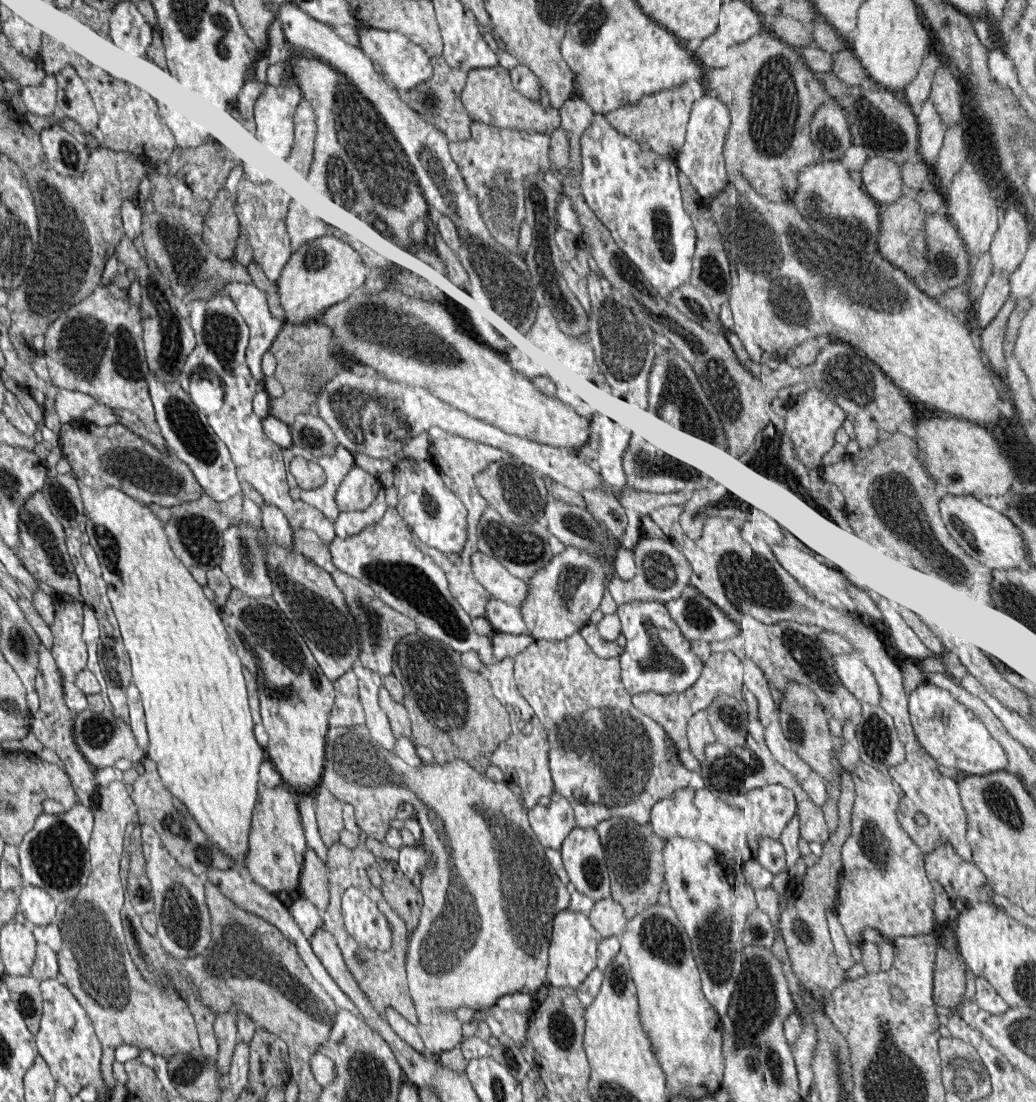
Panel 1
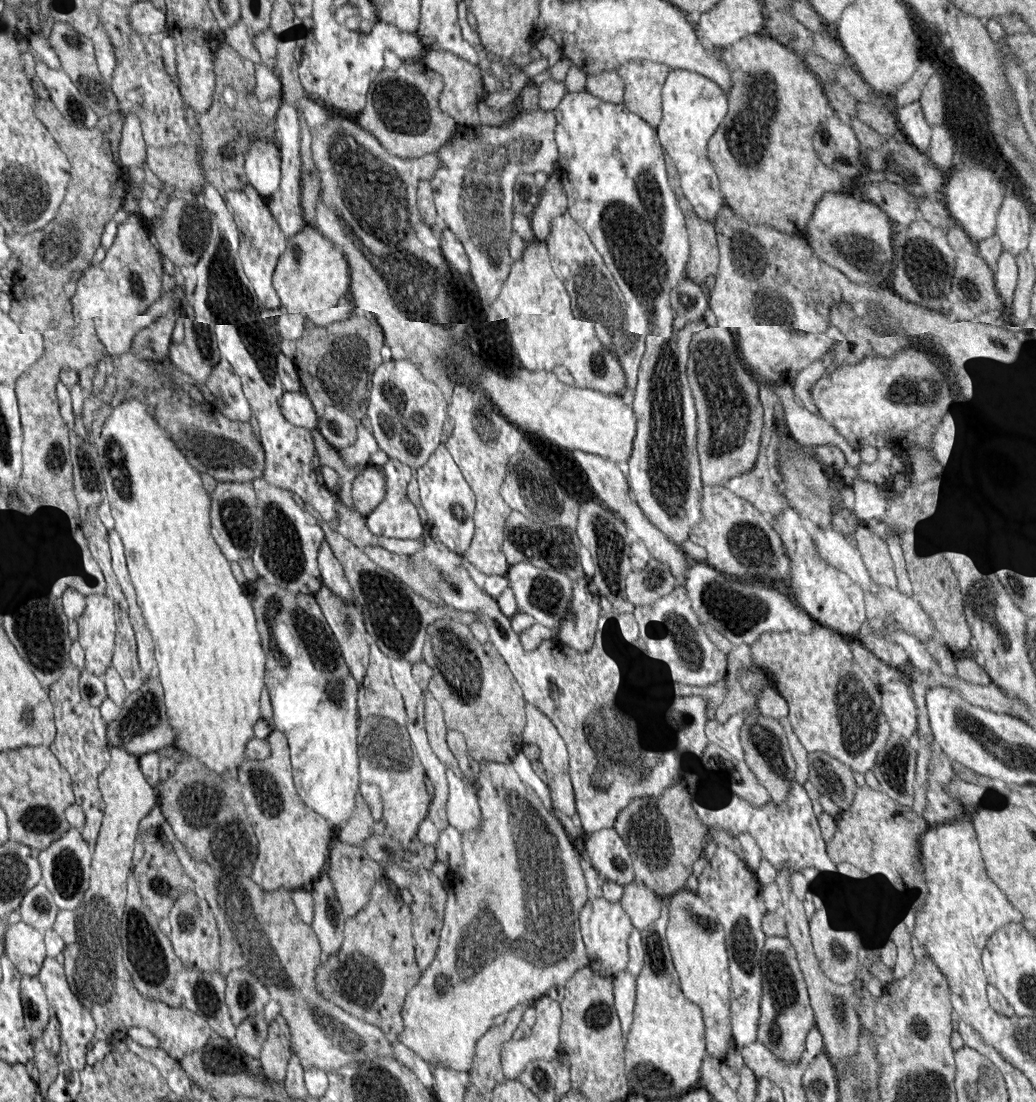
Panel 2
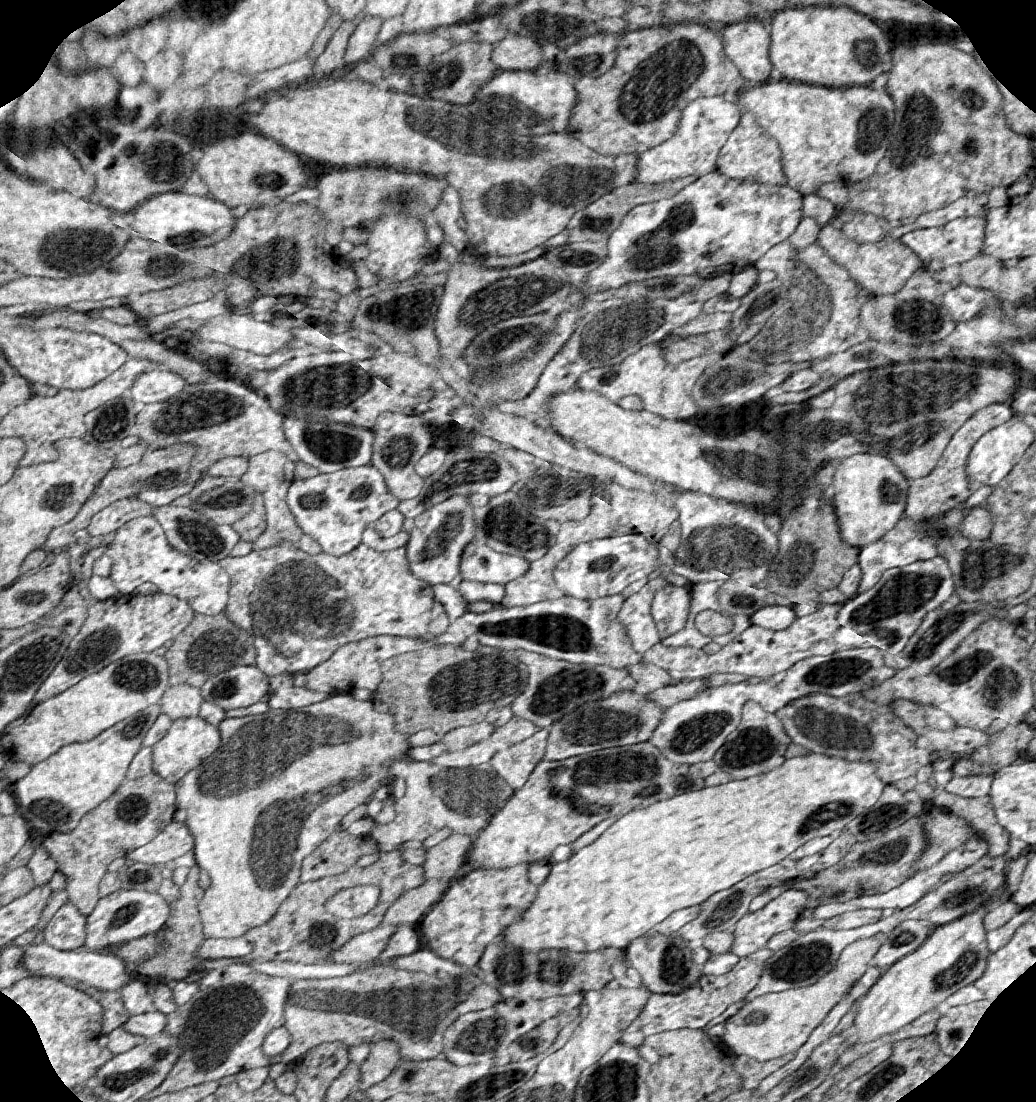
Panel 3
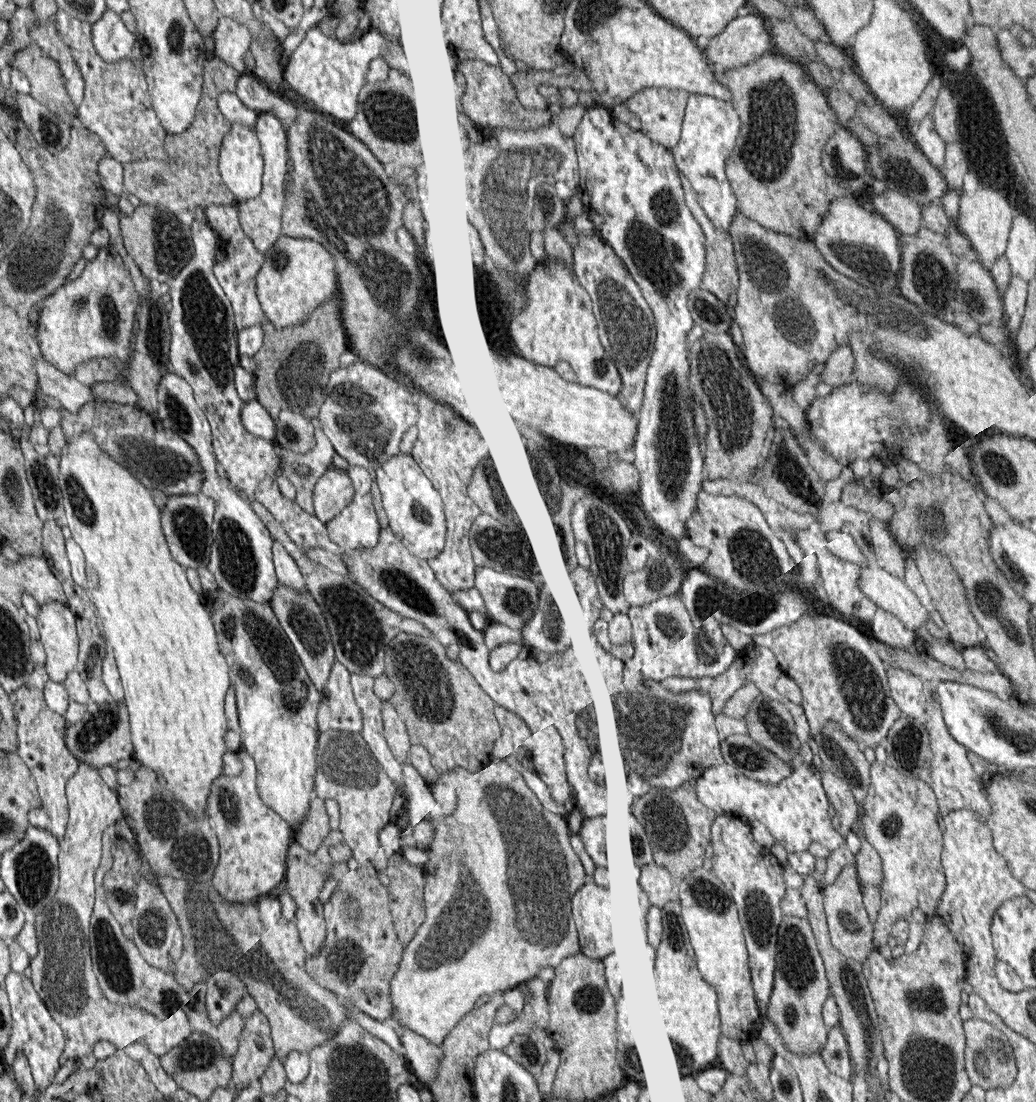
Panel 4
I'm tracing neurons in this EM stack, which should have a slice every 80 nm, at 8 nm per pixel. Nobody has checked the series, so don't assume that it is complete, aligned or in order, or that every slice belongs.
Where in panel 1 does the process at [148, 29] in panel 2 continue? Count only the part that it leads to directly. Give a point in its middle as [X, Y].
[130, 31]

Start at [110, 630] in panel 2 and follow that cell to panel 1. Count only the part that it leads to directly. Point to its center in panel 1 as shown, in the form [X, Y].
[69, 651]

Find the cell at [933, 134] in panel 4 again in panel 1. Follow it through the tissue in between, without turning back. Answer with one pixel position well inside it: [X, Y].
[931, 138]

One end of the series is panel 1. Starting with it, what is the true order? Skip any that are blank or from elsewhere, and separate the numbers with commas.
1, 3, 4, 2

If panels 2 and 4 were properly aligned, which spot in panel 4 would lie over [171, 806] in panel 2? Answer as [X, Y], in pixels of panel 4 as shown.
[139, 814]

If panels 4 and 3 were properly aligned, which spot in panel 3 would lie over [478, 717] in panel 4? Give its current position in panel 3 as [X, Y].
[410, 668]

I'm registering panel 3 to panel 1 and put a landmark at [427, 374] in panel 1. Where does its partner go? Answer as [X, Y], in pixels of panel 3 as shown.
[719, 484]

